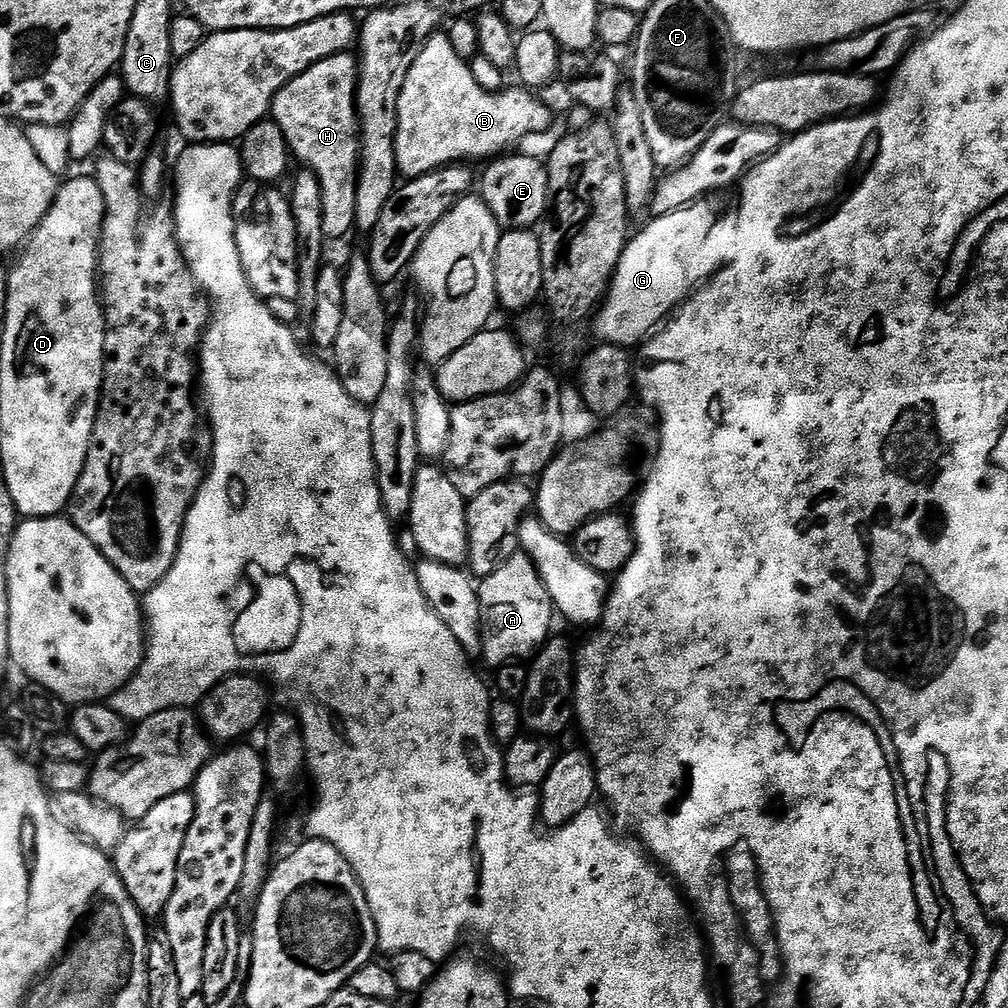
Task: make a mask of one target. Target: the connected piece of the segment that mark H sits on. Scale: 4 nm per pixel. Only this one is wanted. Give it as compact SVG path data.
M351 51L339 52L330 58L322 58L322 62L314 62L302 74L298 74L298 78L294 78L290 82L286 82L286 86L282 86L282 90L278 90L278 94L272 103L271 119L276 122L285 135L285 142L288 144L288 151L293 157L296 156L301 160L303 167L307 171L315 172L320 189L322 190L322 230L325 237L329 241L340 240L343 236L348 236L354 232L356 228L356 171L360 165L360 116L356 112L356 85L360 78L360 70L358 60Z

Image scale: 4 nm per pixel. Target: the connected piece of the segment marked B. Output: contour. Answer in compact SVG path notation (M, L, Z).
M437 34L429 38L418 58L414 58L414 66L410 66L410 74L406 74L406 86L402 86L402 94L398 98L400 117L396 131L396 167L399 175L415 178L450 164L473 162L483 156L496 158L511 149L508 148L511 144L526 139L531 132L546 131L554 123L552 111L531 91L515 87L508 86L499 92L491 92L478 86L478 82L474 82L469 61L454 54L454 46L450 46L447 35Z

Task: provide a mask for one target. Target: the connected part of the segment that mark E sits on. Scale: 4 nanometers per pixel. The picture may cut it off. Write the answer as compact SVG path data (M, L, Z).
M504 154L501 155L499 158L493 159L491 161L492 164L489 166L488 169L485 170L484 172L484 177L481 178L479 177L478 180L478 192L479 195L482 197L484 205L487 206L487 208L490 210L490 214L494 214L494 218L498 223L500 223L501 229L504 230L511 230L513 228L531 228L535 229L537 225L543 221L547 211L548 211L548 170L545 164L545 161L543 159L540 160L535 160L534 157L532 156L508 156L512 154Z

